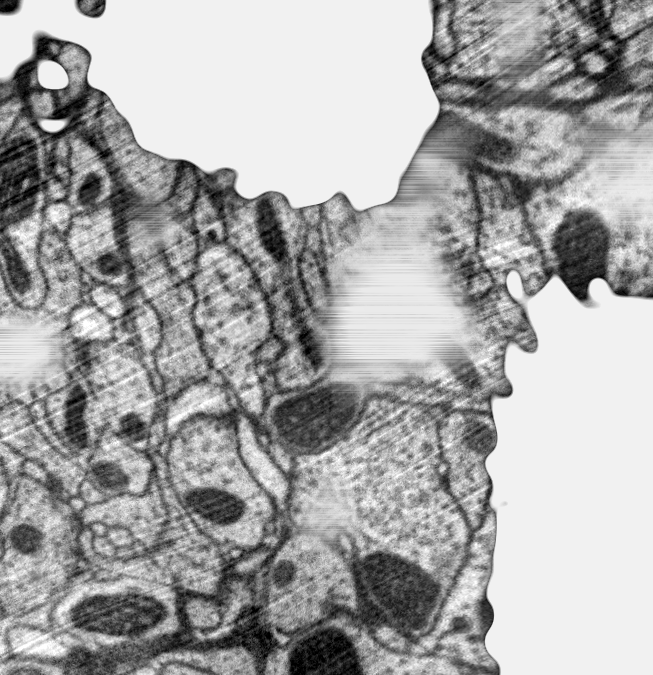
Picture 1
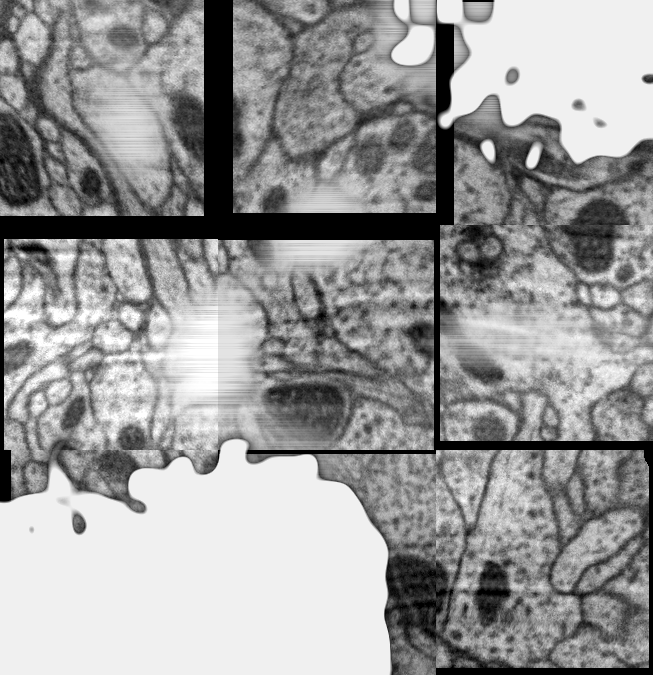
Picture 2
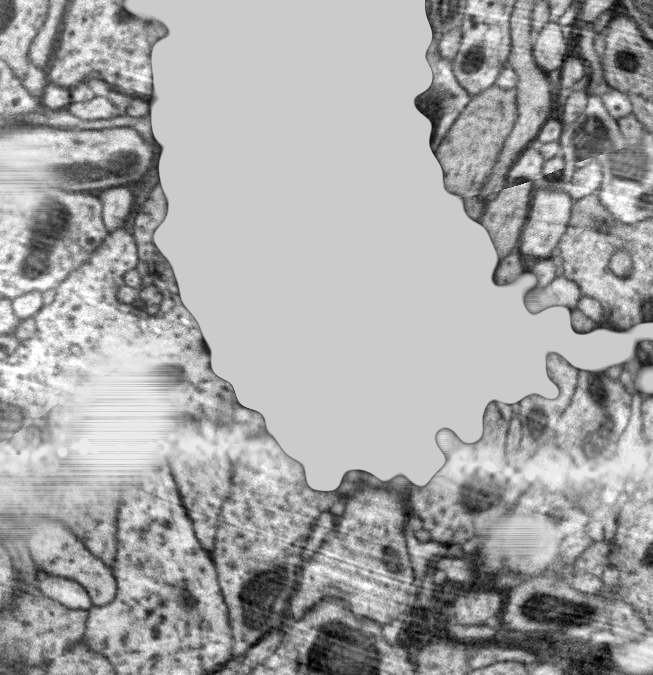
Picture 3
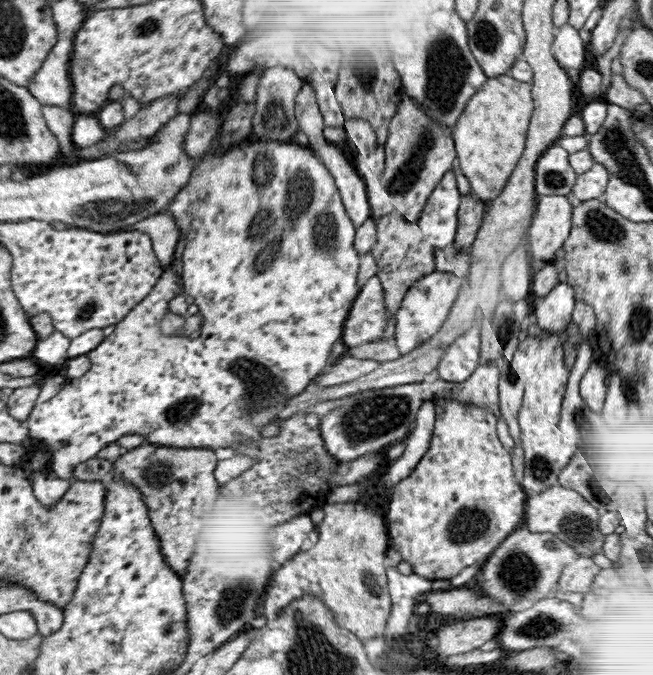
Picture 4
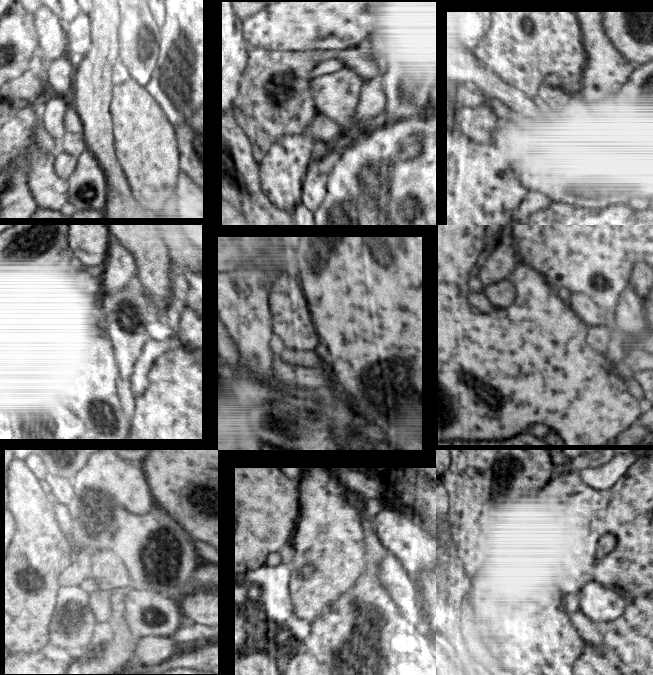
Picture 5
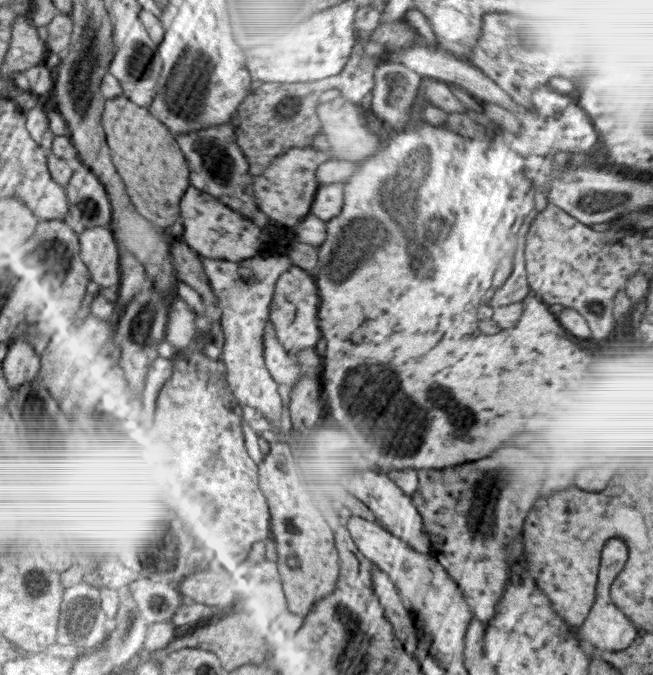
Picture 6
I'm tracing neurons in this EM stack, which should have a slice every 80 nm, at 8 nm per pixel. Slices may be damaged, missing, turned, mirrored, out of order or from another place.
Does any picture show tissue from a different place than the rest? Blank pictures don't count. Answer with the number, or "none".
none

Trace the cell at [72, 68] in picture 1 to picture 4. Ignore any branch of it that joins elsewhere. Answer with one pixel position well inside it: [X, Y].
[568, 49]

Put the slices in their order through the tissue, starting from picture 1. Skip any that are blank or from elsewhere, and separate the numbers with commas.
1, 2, 3, 4, 5, 6

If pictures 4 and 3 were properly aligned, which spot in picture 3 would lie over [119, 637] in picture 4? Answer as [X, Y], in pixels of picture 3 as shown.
[169, 618]

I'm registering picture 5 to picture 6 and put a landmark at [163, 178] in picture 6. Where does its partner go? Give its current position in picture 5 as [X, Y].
[156, 161]

